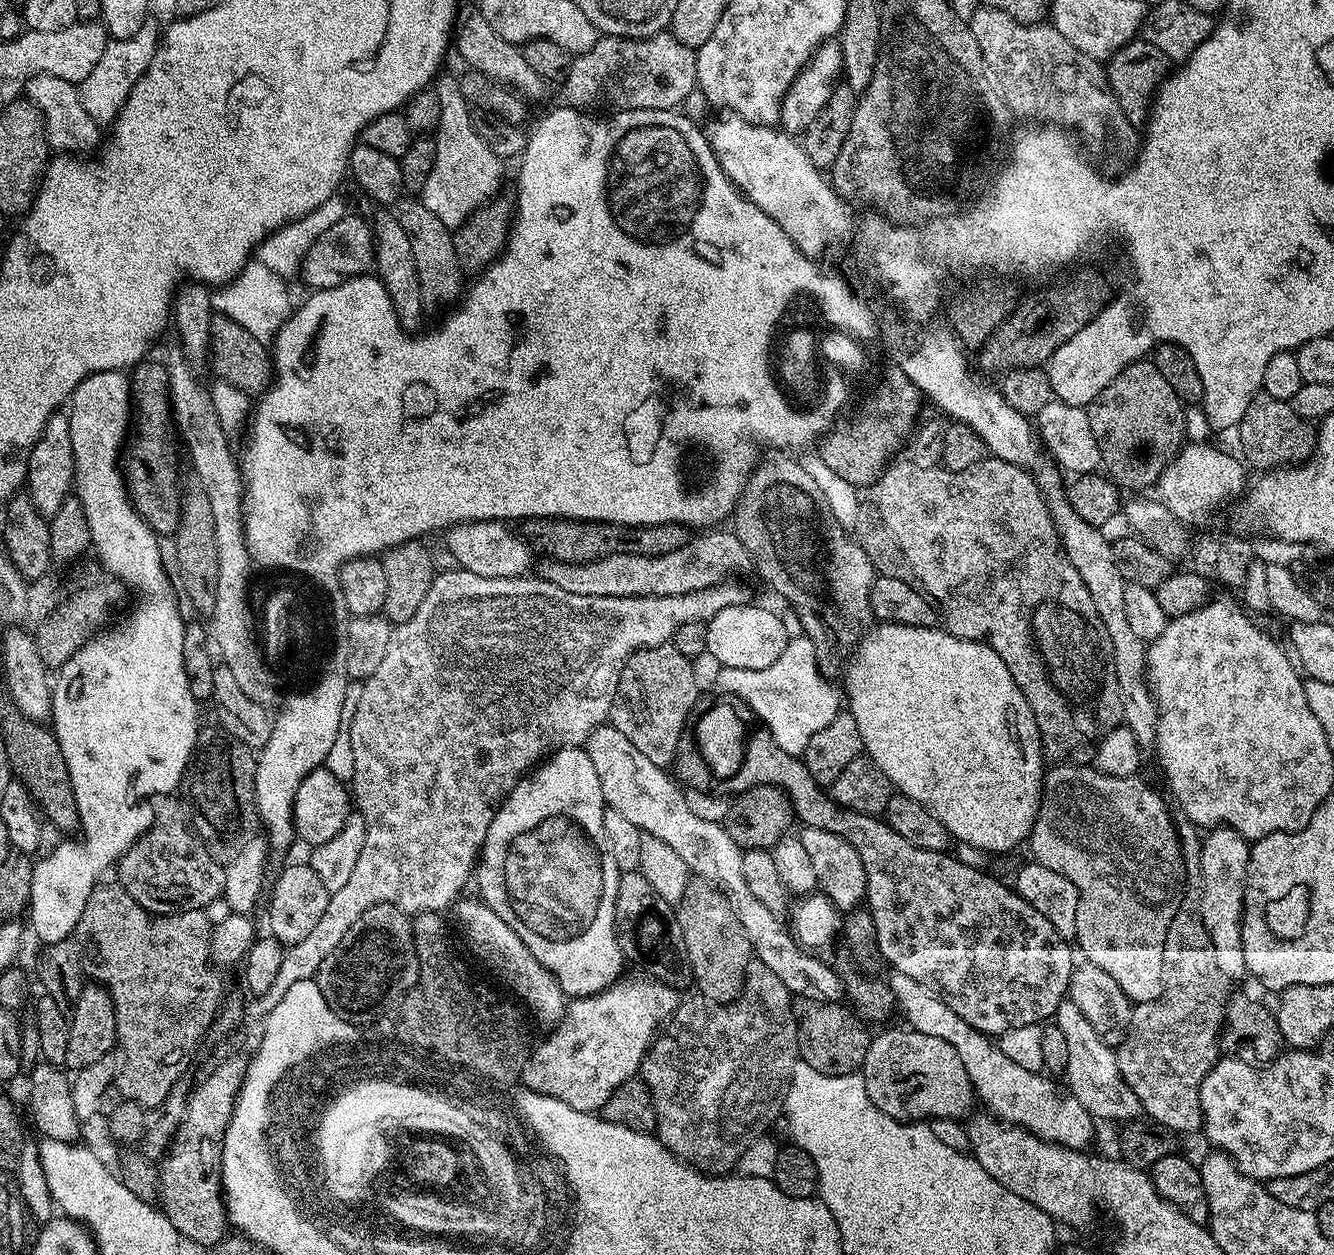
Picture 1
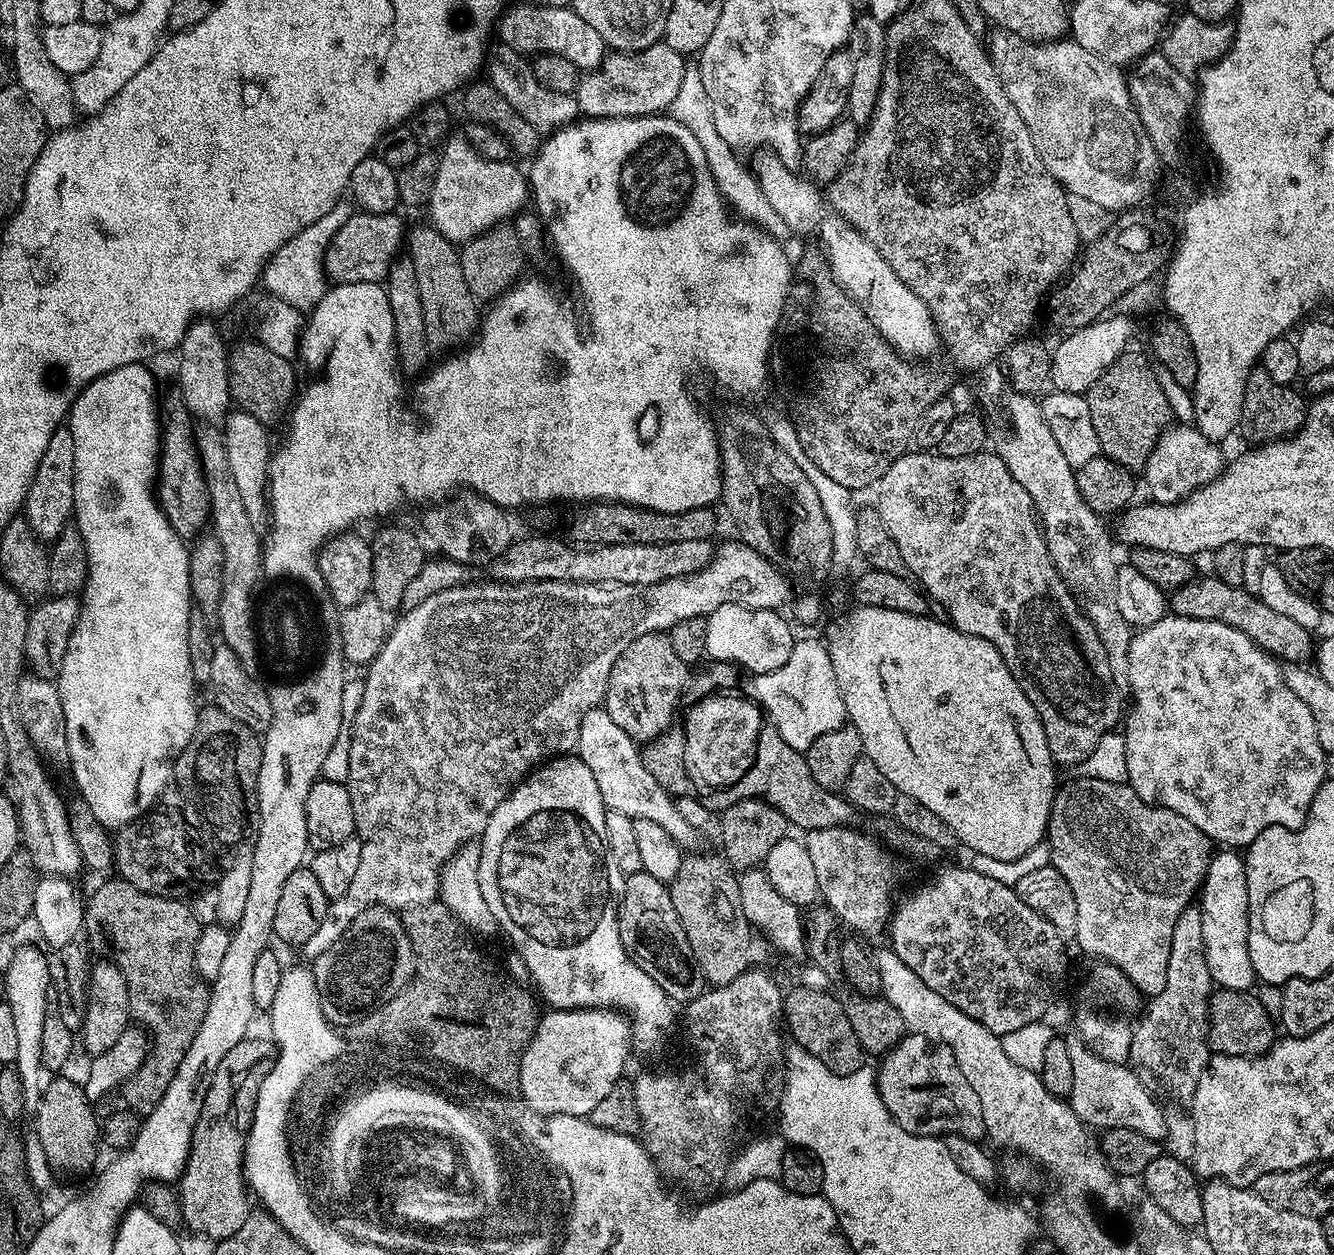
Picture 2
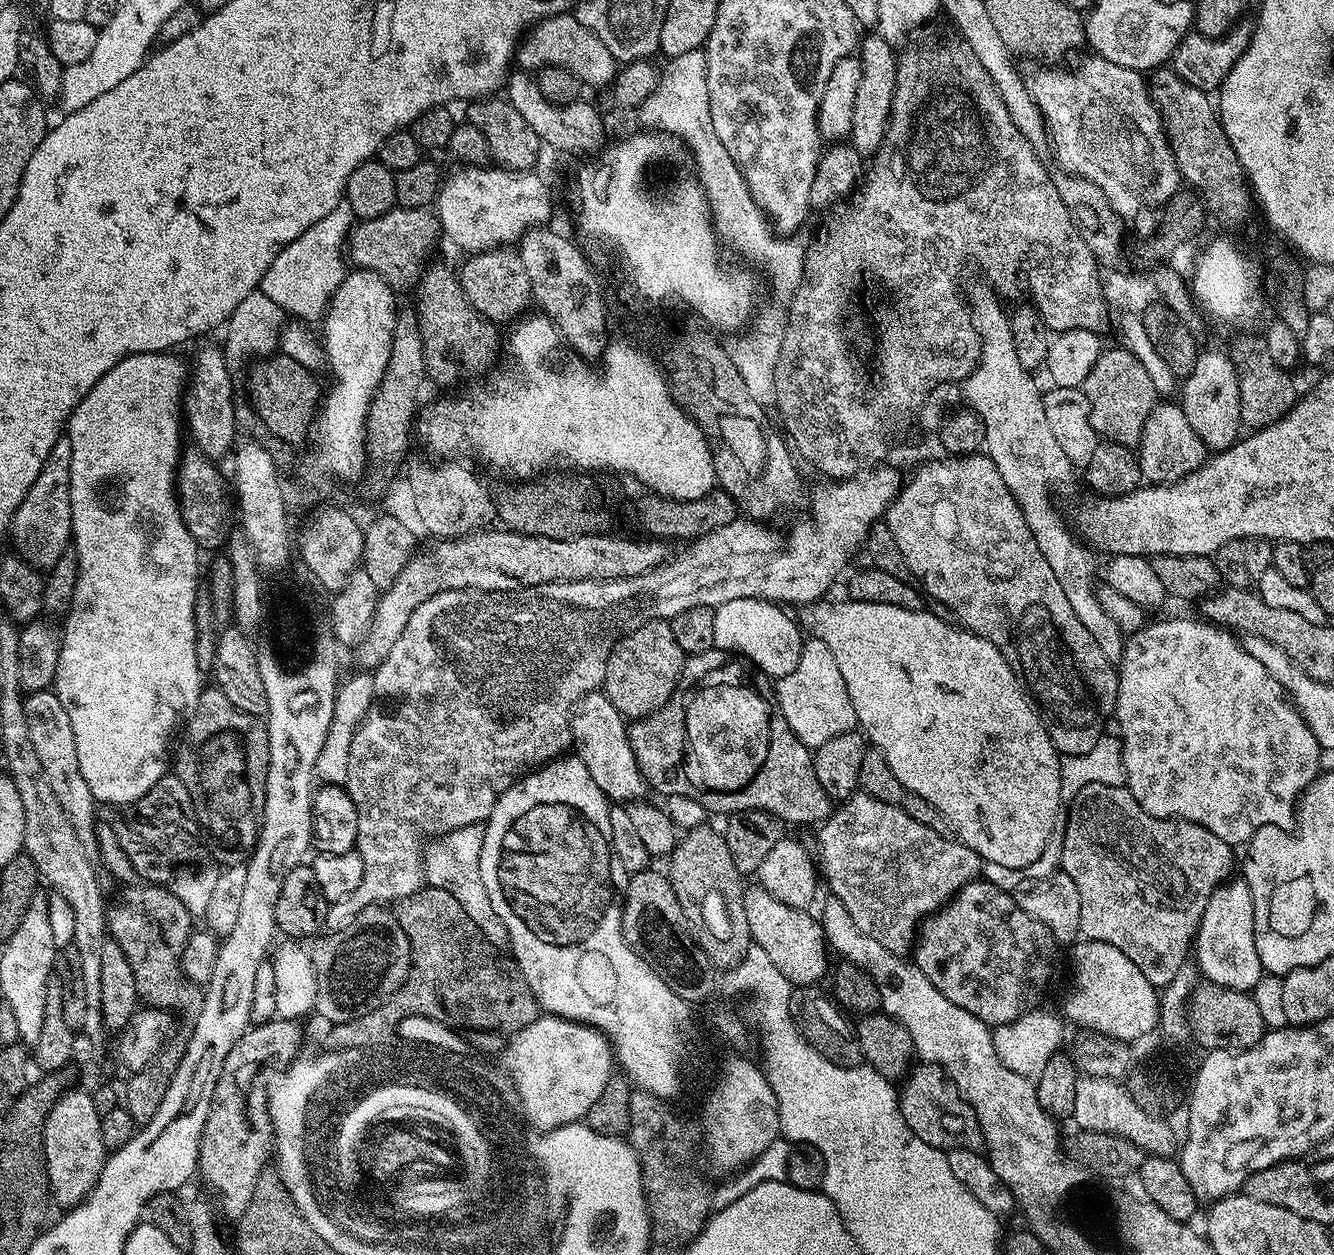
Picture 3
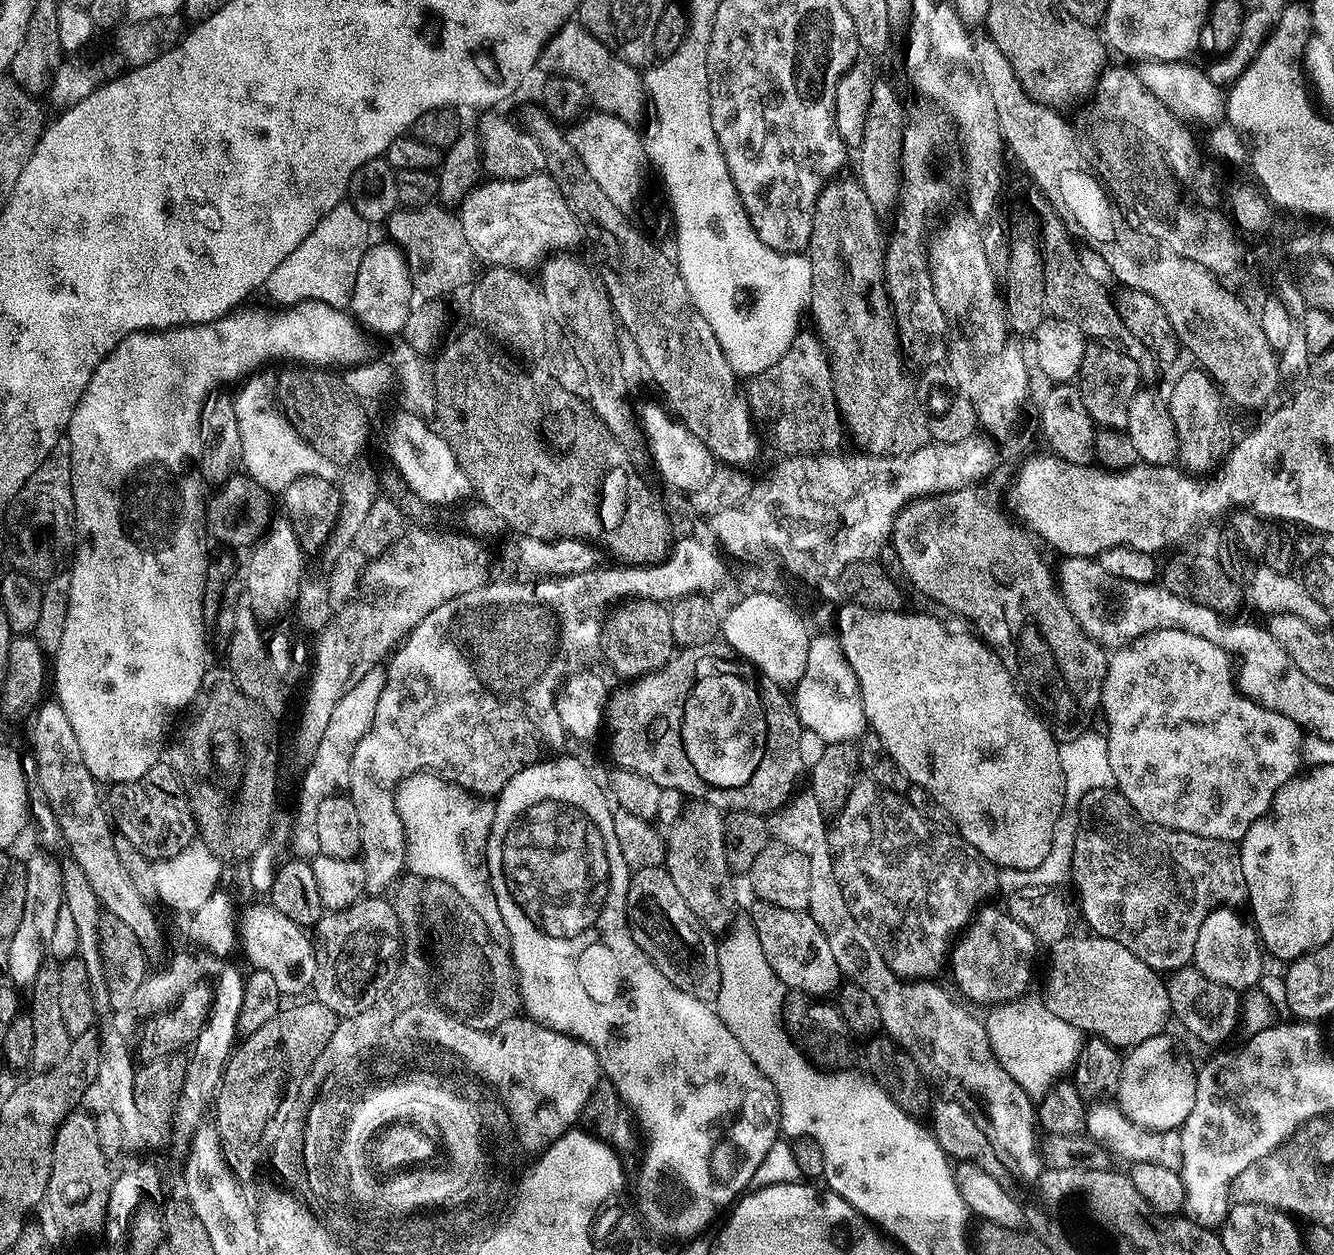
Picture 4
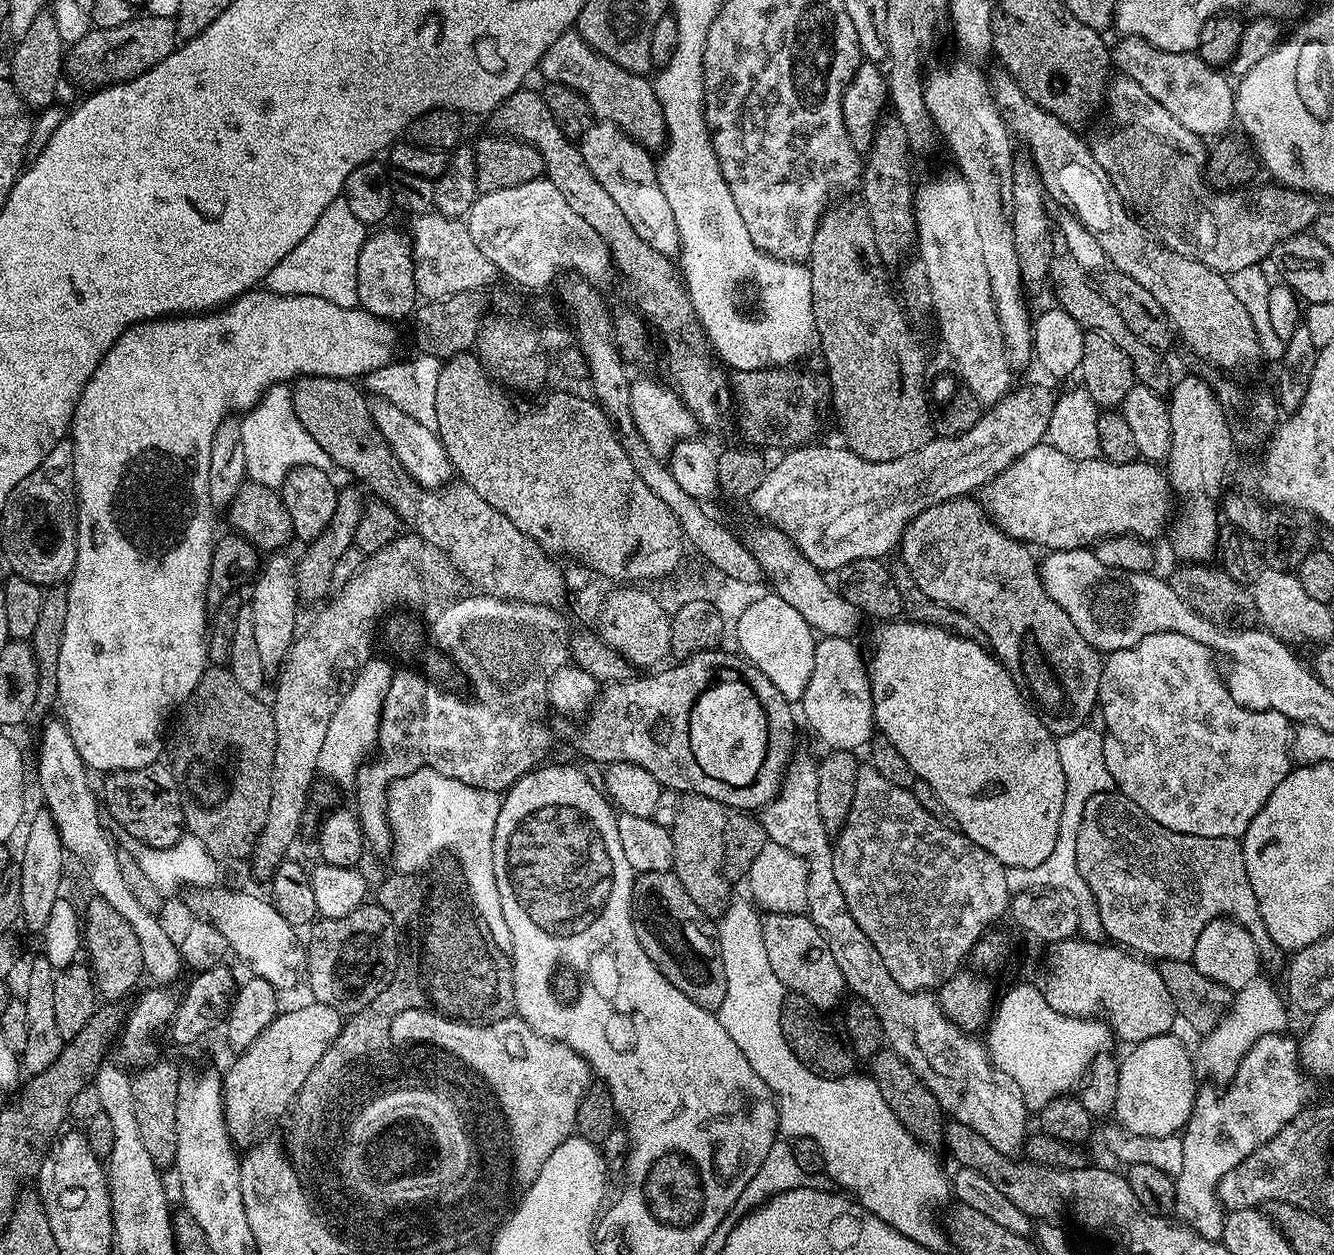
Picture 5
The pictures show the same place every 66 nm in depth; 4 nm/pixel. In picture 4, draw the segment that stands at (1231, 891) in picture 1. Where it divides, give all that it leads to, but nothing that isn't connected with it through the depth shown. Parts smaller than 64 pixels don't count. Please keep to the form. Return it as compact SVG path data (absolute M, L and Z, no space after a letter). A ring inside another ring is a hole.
M1232 906L1213 908L1209 912L1202 922L1202 930L1198 930L1198 942L1194 942L1192 964L1202 975L1210 978L1210 982L1218 982L1244 994L1259 985L1256 983L1264 972L1266 952L1261 945L1259 932L1236 912L1239 911Z

